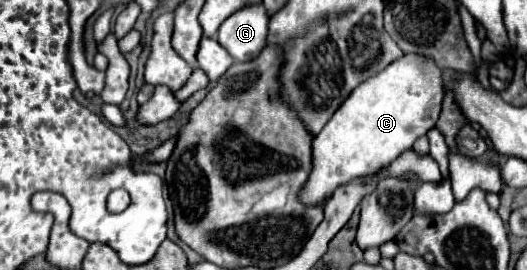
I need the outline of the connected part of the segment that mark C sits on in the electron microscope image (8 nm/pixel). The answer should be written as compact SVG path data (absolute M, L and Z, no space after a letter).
M404 55L376 77L360 83L330 119L328 127L314 137L312 171L300 189L300 203L326 205L340 185L378 173L402 151L412 149L414 141L438 121L440 93L444 97L440 67L420 55Z

